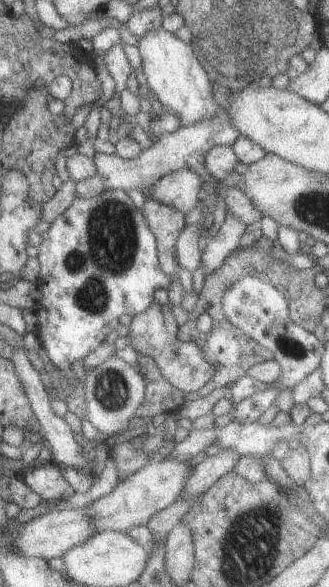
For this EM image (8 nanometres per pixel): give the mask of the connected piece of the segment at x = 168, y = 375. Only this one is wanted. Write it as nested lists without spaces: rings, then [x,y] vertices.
[[[153,301],[148,308],[135,314],[128,328],[128,345],[137,355],[152,358],[154,366],[161,372],[162,378],[176,390],[185,394],[202,388],[214,374],[214,366],[203,358],[200,345],[195,342],[181,341],[177,337],[177,326],[169,304]]]

